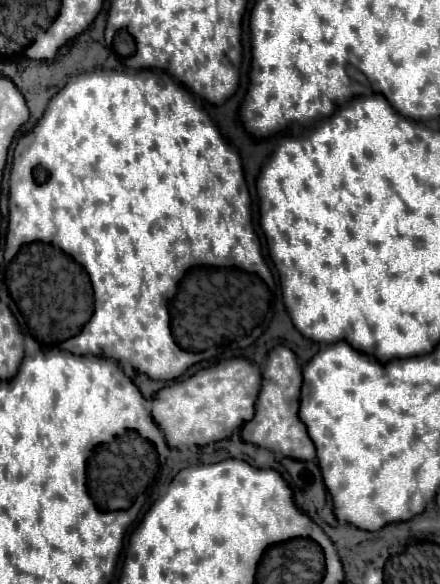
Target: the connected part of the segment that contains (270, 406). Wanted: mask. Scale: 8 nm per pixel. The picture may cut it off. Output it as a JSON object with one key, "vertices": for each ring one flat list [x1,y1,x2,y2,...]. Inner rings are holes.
{"vertices":[[285,346,273,348,261,372,261,390,255,404,257,412,253,420,241,428,243,442,251,442,255,446,261,446,273,452,283,452,283,456,293,458,293,460,315,460,315,446,309,440,307,430,297,416,301,382,303,382,301,368,297,364,295,354]]}

